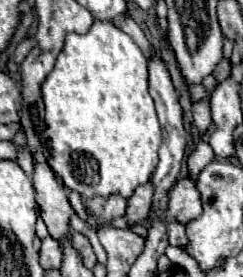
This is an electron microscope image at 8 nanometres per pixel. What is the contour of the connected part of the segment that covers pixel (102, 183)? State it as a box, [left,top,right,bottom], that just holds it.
[42,20,162,198]

